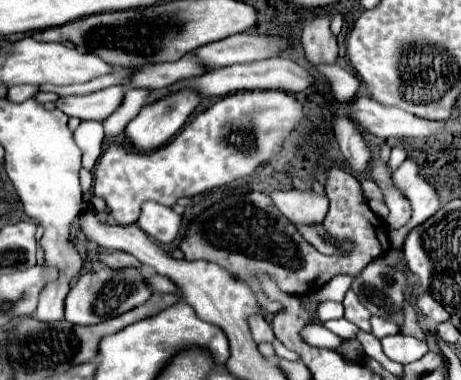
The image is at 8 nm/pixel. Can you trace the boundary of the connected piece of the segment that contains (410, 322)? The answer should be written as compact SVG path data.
M409 303L405 305L405 323L403 323L401 333L403 335L413 335L417 339L425 339L425 333L423 333L423 329L417 323L417 313L415 313L415 309Z

